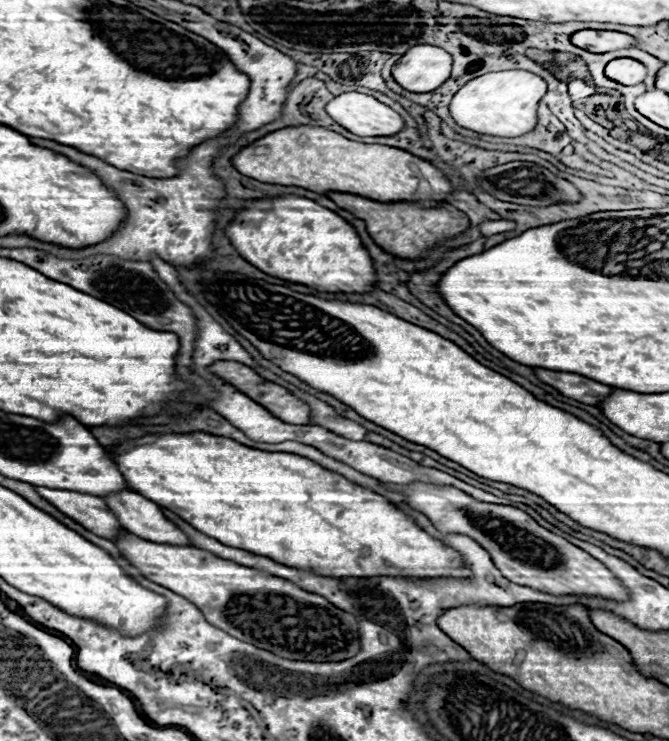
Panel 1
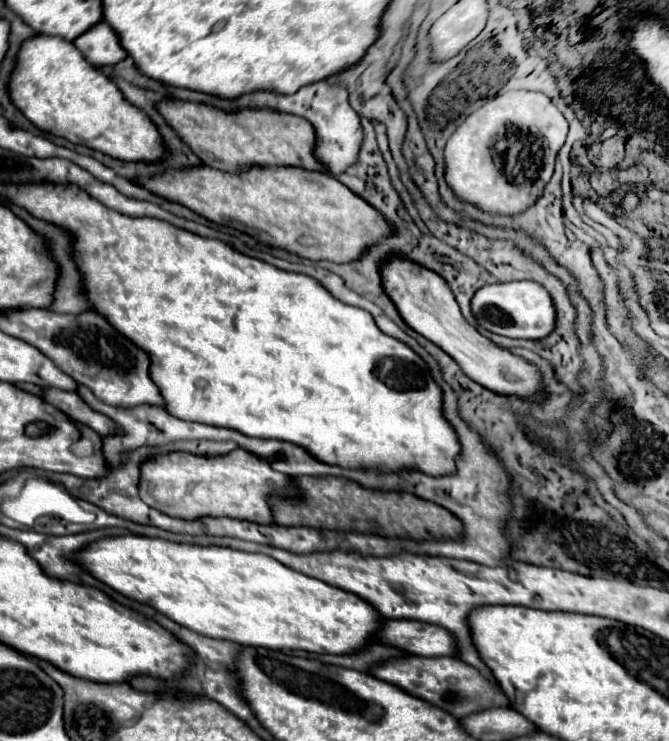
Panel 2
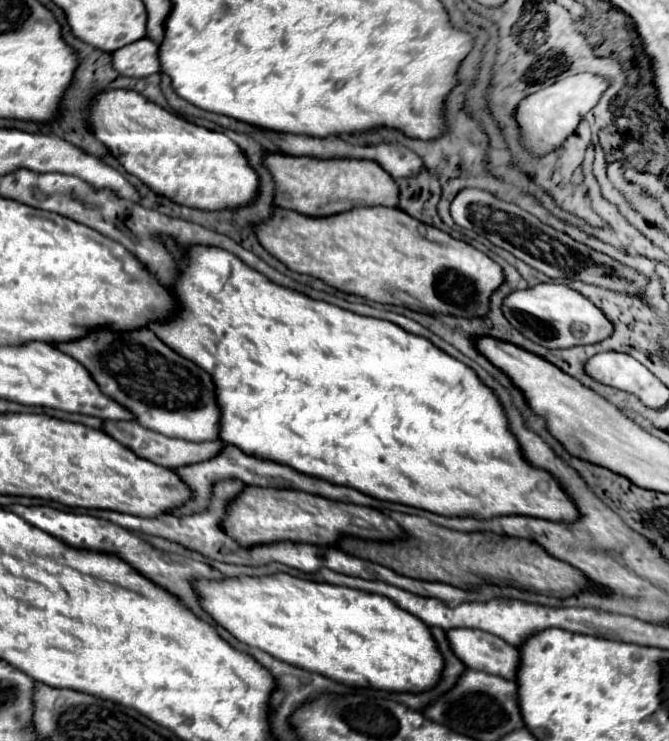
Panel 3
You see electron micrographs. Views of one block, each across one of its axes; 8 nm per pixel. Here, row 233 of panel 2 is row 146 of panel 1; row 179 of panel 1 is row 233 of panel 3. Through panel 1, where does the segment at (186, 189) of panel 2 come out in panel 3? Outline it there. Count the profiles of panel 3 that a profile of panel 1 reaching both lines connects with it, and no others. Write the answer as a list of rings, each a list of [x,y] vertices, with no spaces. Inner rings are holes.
[[[276,206],[272,216],[254,224],[254,234],[258,242],[262,242],[264,250],[268,250],[274,258],[278,258],[294,272],[320,278],[326,284],[348,294],[364,296],[380,304],[406,306],[410,310],[426,314],[450,312],[460,316],[482,316],[488,312],[490,294],[504,280],[502,268],[486,254],[472,248],[468,242],[456,240],[450,234],[422,224],[406,212],[390,206],[364,206],[358,210],[348,210],[346,214],[336,214],[334,218],[306,218],[306,214],[294,214],[294,210],[290,212]]]

